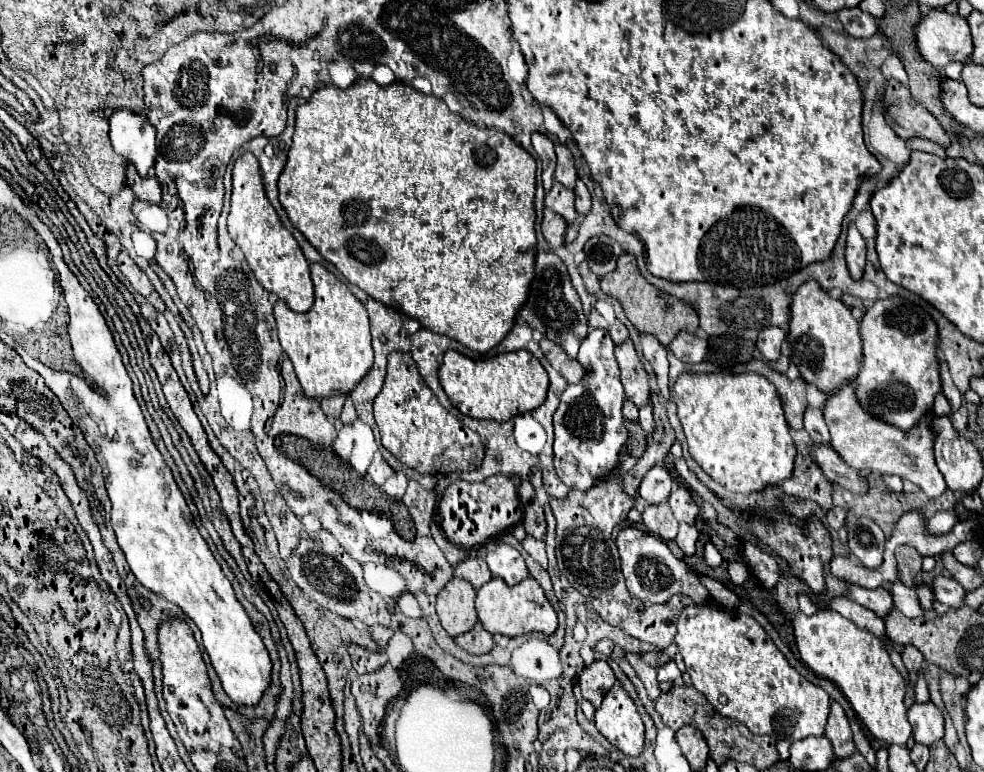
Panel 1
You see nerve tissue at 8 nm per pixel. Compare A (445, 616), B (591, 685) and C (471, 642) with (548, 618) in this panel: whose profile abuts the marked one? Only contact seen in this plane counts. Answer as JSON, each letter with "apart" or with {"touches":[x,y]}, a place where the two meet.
{"A":{"touches":[474,606]},"B":"apart","C":{"touches":[485,628]}}

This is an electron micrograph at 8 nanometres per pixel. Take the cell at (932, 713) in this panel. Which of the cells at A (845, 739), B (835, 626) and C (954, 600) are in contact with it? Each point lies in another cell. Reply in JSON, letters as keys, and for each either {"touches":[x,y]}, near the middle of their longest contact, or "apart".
{"A":"apart","B":{"touches":[909,721]},"C":"apart"}

